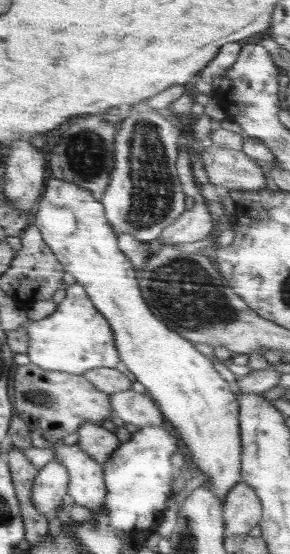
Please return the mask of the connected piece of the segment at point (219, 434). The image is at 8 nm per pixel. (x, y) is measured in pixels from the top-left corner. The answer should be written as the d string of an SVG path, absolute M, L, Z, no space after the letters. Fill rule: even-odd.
M48 176L41 199L32 212L31 225L39 228L43 241L51 248L63 271L70 273L84 287L91 304L107 319L119 359L127 365L135 379L146 387L146 394L156 401L164 419L171 423L175 435L185 445L183 453L207 477L205 487L213 491L222 504L227 492L241 480L239 401L236 393L230 389L229 382L219 376L213 368L213 360L199 352L193 342L171 331L151 313L143 301L133 262L119 249L117 235L107 221L103 204L89 191Z

